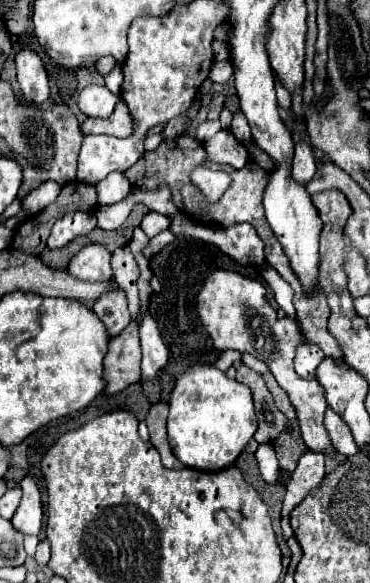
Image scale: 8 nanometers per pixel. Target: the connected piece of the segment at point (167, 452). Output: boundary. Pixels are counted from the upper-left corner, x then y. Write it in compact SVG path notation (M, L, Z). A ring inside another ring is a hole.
M164 401L154 403L148 411L146 423L148 423L148 431L150 431L150 443L158 449L164 467L168 469L182 469L184 465L174 457L168 439L166 439L166 417L168 417L168 405Z

